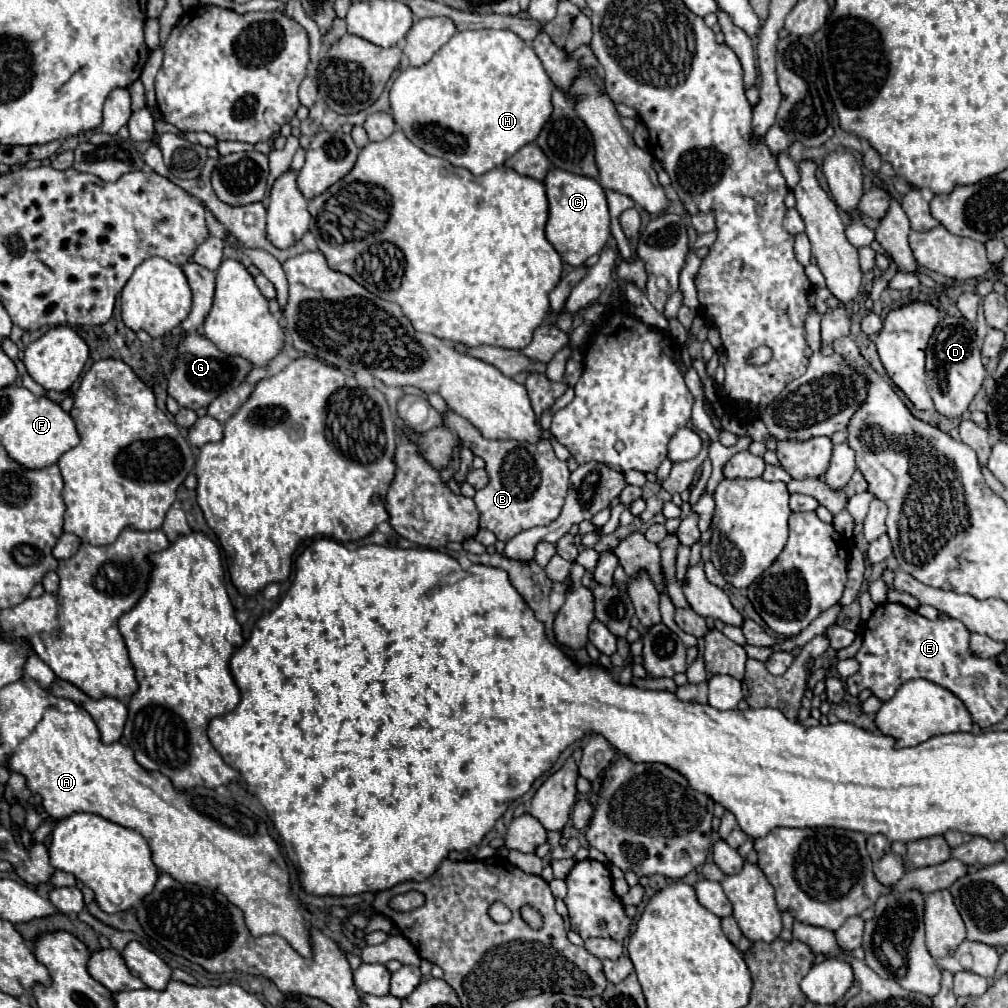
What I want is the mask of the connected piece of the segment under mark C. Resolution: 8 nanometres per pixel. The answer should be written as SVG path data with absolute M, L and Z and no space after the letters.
M558 168L548 172L544 184L550 202L546 238L564 262L568 262L570 266L582 266L584 260L598 254L610 238L610 212L604 188L594 178L572 174Z

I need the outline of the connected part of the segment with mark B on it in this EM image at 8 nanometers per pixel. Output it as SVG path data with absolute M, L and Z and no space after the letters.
M444 412L444 426L454 430L462 446L472 448L476 456L486 462L488 484L476 492L474 502L480 512L480 528L486 528L496 534L498 540L508 542L518 532L548 526L560 516L566 492L570 470L566 462L558 460L552 444L542 440L540 444L526 444L516 440L486 440L468 420L462 420L456 412Z

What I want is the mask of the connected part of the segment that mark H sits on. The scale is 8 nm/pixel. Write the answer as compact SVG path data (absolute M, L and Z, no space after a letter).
M462 30L456 32L428 64L402 70L390 88L392 118L398 128L426 154L466 168L474 176L502 166L504 158L510 158L522 146L536 140L552 114L550 96L554 84L536 52L530 46L520 48L520 42L524 40L510 30Z

